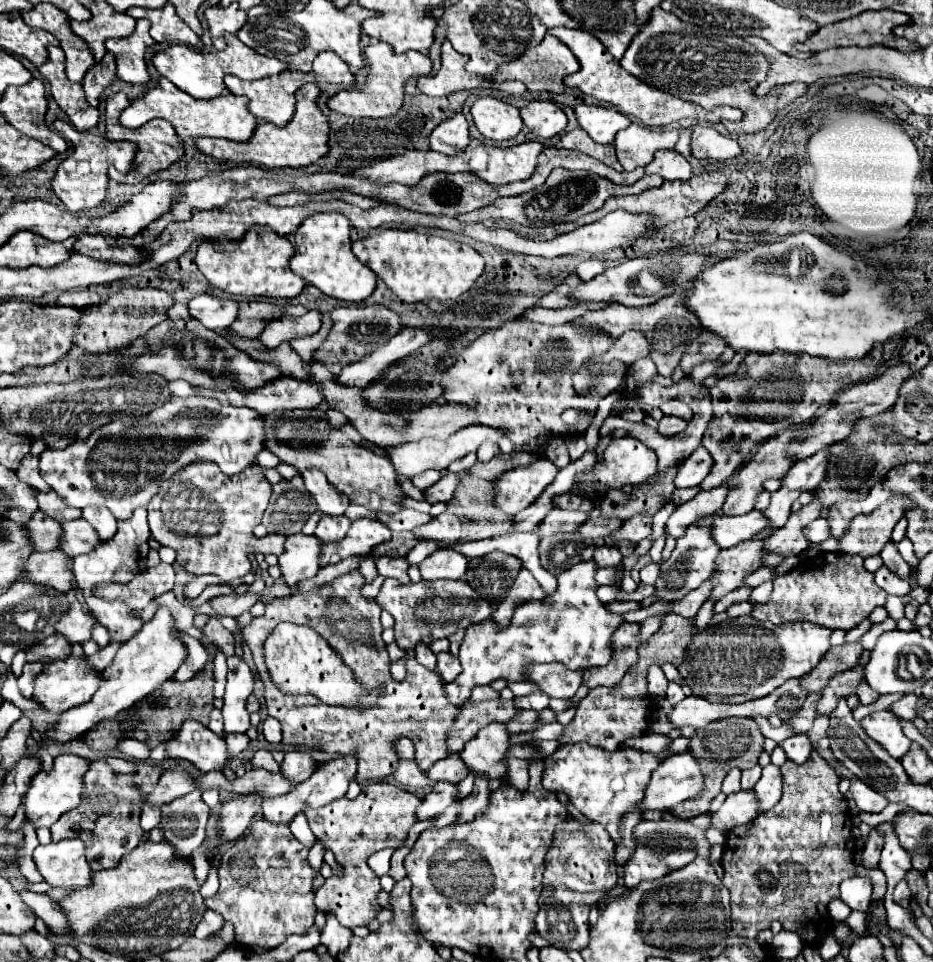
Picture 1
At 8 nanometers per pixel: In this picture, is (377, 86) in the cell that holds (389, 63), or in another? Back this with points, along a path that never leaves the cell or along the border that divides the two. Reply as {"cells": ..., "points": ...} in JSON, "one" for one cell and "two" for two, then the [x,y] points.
{"cells":"one","points":[[386,77]]}

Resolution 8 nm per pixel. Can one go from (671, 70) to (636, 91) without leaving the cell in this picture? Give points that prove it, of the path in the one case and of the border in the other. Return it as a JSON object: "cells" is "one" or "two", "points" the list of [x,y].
{"cells":"two","points":[[622,68],[632,76],[636,76],[643,83],[680,98]]}

